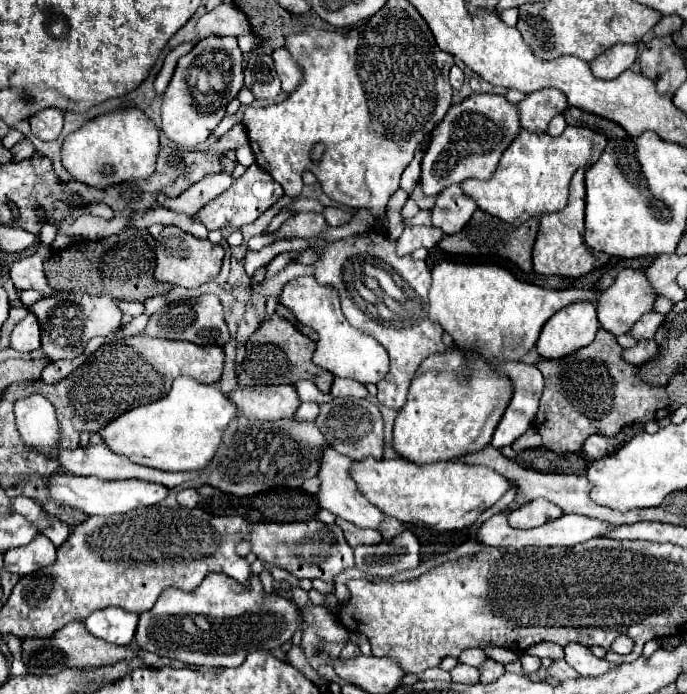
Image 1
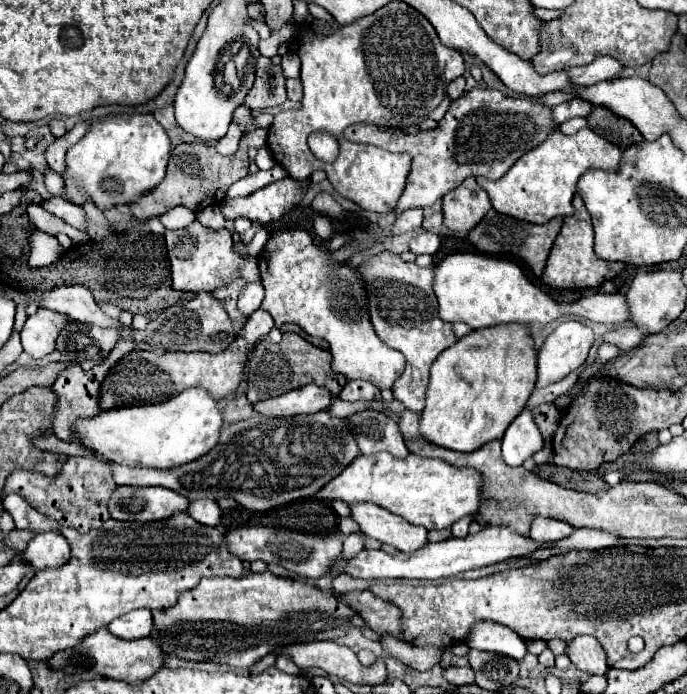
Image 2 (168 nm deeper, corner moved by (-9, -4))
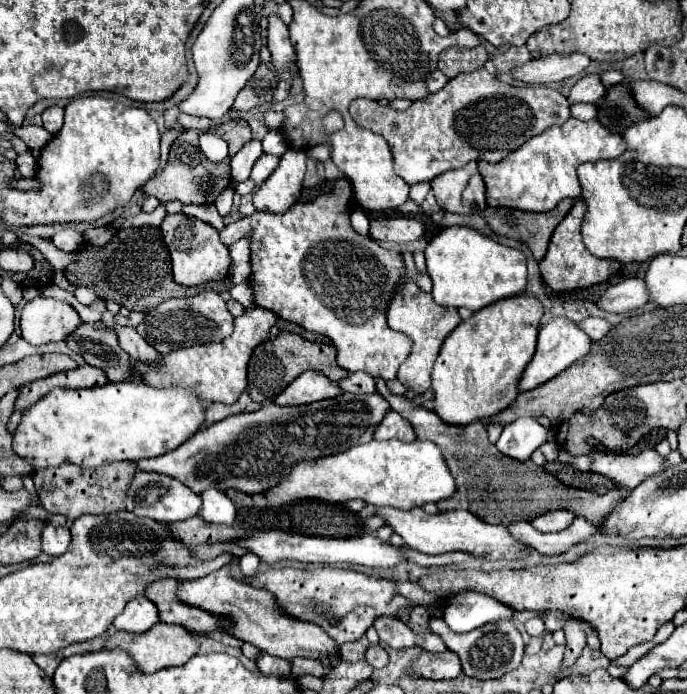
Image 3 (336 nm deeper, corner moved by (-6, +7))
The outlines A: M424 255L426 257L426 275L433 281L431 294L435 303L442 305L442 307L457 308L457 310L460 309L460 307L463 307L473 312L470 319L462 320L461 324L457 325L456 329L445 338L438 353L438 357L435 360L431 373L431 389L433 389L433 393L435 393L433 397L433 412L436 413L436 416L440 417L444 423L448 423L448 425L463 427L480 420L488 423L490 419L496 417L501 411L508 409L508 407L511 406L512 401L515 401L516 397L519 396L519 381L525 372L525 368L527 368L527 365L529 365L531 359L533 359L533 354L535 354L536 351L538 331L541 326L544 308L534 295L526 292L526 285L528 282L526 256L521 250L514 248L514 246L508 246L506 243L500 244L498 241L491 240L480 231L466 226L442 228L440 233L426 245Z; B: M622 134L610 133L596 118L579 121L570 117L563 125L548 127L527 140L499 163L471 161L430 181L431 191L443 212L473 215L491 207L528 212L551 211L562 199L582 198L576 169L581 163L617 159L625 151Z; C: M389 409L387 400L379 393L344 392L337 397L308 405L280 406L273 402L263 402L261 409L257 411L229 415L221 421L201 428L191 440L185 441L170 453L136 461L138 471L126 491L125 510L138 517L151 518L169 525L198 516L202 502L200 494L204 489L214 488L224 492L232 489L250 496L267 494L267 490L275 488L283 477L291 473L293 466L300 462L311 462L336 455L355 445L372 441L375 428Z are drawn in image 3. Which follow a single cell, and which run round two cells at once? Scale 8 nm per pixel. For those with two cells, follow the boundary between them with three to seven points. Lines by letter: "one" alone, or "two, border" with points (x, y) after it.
A: two, border (525, 292), (520, 295), (511, 296), (508, 299), (497, 300), (473, 312)
B: two, border (478, 162), (477, 169), (484, 183), (486, 203), (488, 205)
C: two, border (138, 470), (173, 476), (183, 482), (193, 492), (199, 494)

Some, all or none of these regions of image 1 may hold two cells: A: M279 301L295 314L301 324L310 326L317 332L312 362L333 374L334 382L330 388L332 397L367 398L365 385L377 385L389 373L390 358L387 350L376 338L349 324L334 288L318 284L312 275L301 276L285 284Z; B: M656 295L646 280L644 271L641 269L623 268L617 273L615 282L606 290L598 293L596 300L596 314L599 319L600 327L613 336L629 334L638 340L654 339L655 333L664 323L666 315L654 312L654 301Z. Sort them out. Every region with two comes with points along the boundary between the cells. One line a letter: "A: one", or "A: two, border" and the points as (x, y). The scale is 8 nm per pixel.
A: two, border (334, 377), (350, 377), (364, 385)
B: two, border (652, 310), (647, 311), (630, 328), (628, 333)

